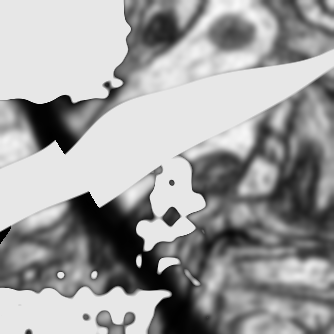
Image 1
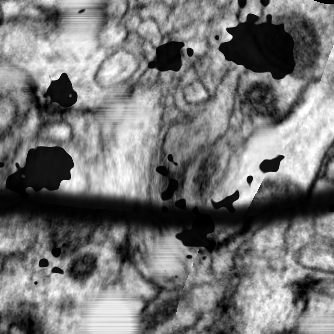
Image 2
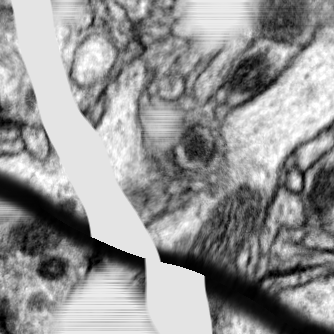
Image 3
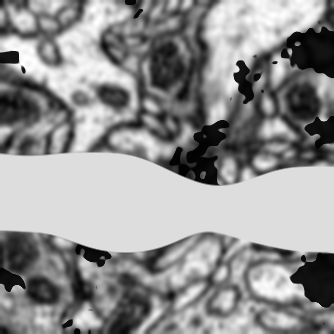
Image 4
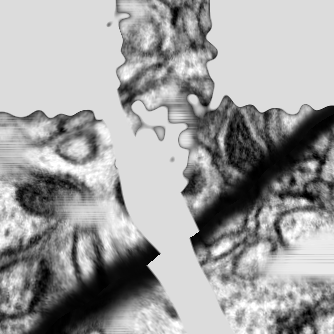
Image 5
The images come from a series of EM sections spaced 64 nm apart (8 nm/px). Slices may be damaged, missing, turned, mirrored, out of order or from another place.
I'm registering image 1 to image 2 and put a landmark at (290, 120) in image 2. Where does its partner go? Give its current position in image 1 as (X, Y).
(193, 31)

